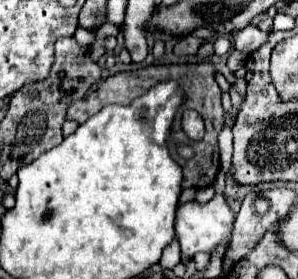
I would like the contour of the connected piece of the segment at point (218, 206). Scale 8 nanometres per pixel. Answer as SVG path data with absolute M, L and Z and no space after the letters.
M219 171L213 187L216 189L215 197L205 203L205 205L199 205L195 201L189 201L185 205L181 205L177 209L177 221L175 221L175 231L177 231L177 239L181 243L181 251L183 255L195 255L195 253L209 253L213 255L215 249L219 245L223 245L225 241L231 239L231 233L233 233L233 221L235 221L235 213L229 209L229 205L225 203L223 196L226 177L223 171Z

